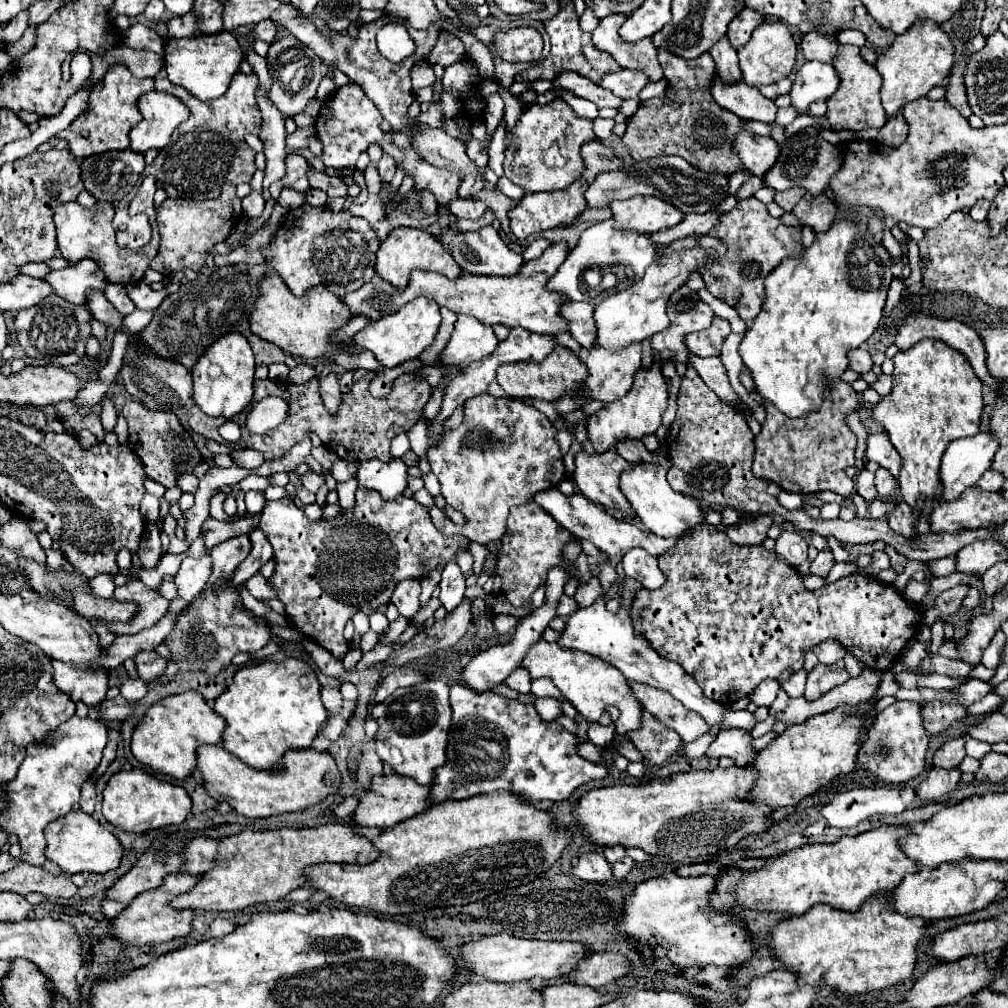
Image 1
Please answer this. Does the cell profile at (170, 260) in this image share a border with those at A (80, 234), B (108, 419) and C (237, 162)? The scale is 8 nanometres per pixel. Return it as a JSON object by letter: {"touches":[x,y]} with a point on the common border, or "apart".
{"A":{"touches":[158,242]},"B":"apart","C":{"touches":[202,199]}}

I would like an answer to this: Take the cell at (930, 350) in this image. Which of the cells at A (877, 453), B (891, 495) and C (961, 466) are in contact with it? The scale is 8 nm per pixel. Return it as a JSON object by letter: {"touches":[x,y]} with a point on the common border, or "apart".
{"A":{"touches":[894,447]},"B":{"touches":[898,487]},"C":{"touches":[941,457]}}

